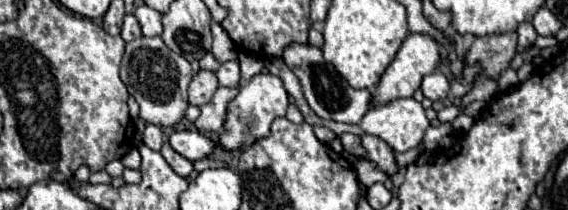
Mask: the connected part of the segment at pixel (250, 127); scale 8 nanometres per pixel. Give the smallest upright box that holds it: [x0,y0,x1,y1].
[219,73,287,151]

